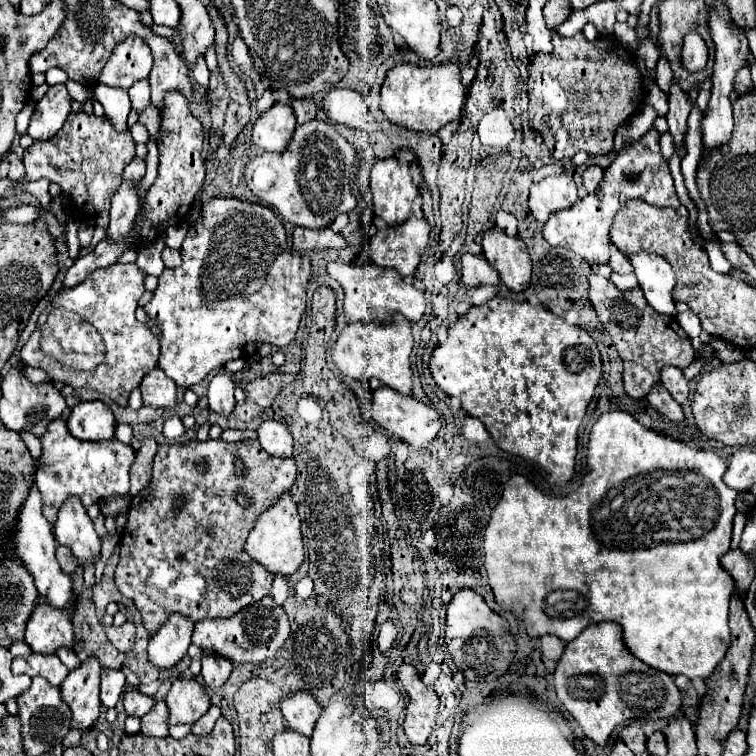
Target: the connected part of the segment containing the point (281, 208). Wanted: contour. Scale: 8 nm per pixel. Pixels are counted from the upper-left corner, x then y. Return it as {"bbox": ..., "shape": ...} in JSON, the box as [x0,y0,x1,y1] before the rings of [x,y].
{"bbox":[245,120,355,230],"shape":[[[311,120],[309,124],[297,126],[293,140],[289,142],[289,148],[283,154],[271,154],[263,152],[251,160],[251,164],[245,168],[245,182],[249,190],[261,198],[267,206],[271,206],[285,222],[291,222],[293,226],[303,226],[311,230],[327,228],[339,214],[347,214],[355,208],[355,196],[351,194],[351,174],[353,174],[353,162],[355,162],[355,150],[353,146],[337,134],[335,126],[323,120]]]}

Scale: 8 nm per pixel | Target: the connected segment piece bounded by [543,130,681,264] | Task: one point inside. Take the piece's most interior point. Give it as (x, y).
(639, 172)

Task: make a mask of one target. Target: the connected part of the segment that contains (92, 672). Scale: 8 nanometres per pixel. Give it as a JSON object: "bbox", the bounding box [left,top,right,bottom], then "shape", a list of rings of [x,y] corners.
{"bbox":[61,660,101,734],"shape":[[[85,660],[79,668],[71,670],[65,684],[61,684],[61,700],[71,708],[71,728],[81,730],[81,734],[89,732],[99,718],[99,684],[101,666],[97,660]]]}

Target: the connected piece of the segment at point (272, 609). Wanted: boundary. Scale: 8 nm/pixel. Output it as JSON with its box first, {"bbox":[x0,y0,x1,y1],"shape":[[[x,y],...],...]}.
{"bbox":[191,596,289,664],"shape":[[[271,596],[259,600],[257,604],[251,604],[249,608],[243,608],[237,612],[237,616],[229,620],[201,620],[201,624],[195,624],[195,632],[191,642],[201,648],[203,654],[211,652],[215,656],[227,658],[233,664],[259,664],[267,658],[273,658],[275,652],[285,644],[289,636],[289,618],[281,606],[273,602]]]}

